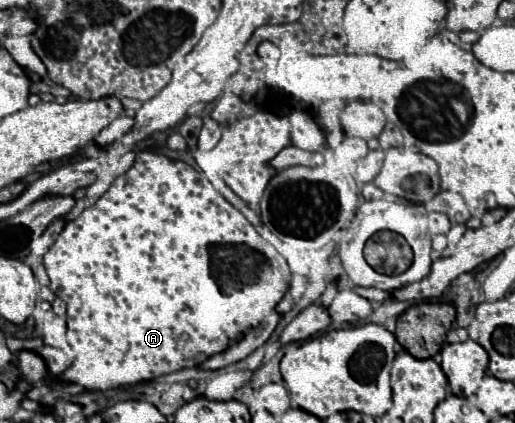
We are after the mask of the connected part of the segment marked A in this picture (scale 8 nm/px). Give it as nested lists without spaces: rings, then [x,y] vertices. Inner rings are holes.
[[[138,152],[134,166],[128,172],[124,172],[122,176],[118,176],[112,182],[112,186],[96,200],[94,206],[86,208],[76,220],[68,222],[64,226],[64,230],[58,234],[52,248],[44,254],[44,268],[50,276],[50,290],[56,296],[60,296],[68,306],[66,338],[68,338],[68,344],[72,346],[72,350],[76,352],[72,366],[60,378],[64,382],[80,384],[86,390],[108,390],[108,388],[118,388],[118,386],[150,380],[154,376],[170,374],[170,372],[176,372],[182,368],[194,368],[194,366],[202,364],[206,358],[210,358],[212,354],[226,350],[232,342],[236,342],[240,338],[240,334],[244,334],[248,328],[262,322],[262,318],[274,310],[274,306],[282,300],[282,296],[288,290],[288,274],[270,272],[272,256],[270,254],[264,256],[264,250],[272,250],[272,248],[268,248],[264,244],[268,244],[268,242],[262,240],[262,236],[246,220],[246,216],[240,210],[236,210],[218,190],[214,190],[214,186],[202,172],[194,170],[186,162],[172,160],[164,154]]]

